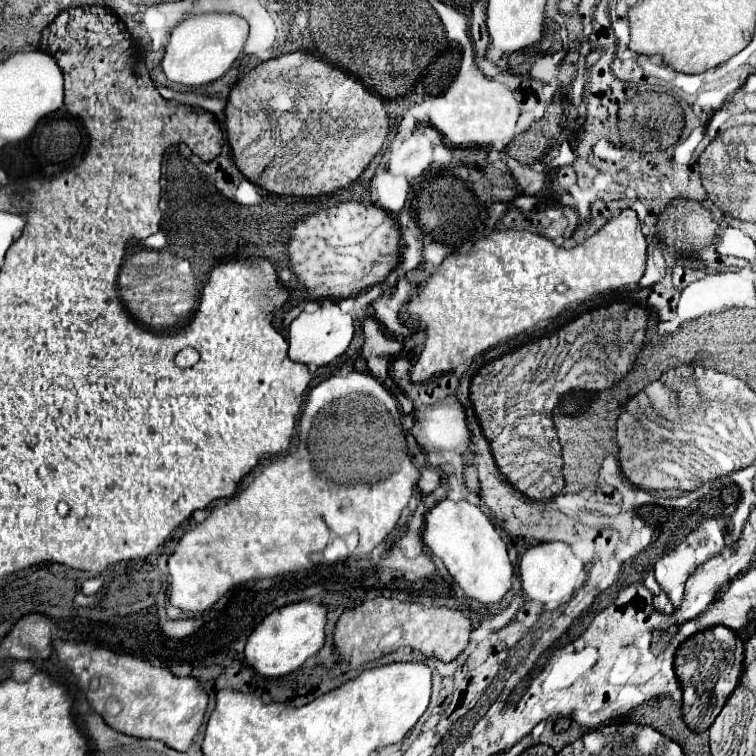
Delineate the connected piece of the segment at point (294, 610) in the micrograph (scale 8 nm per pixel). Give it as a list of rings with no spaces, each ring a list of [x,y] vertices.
[[[301,600],[273,610],[249,636],[245,646],[247,662],[263,676],[277,678],[299,668],[309,656],[317,654],[325,644],[325,624],[327,608],[311,600]]]

